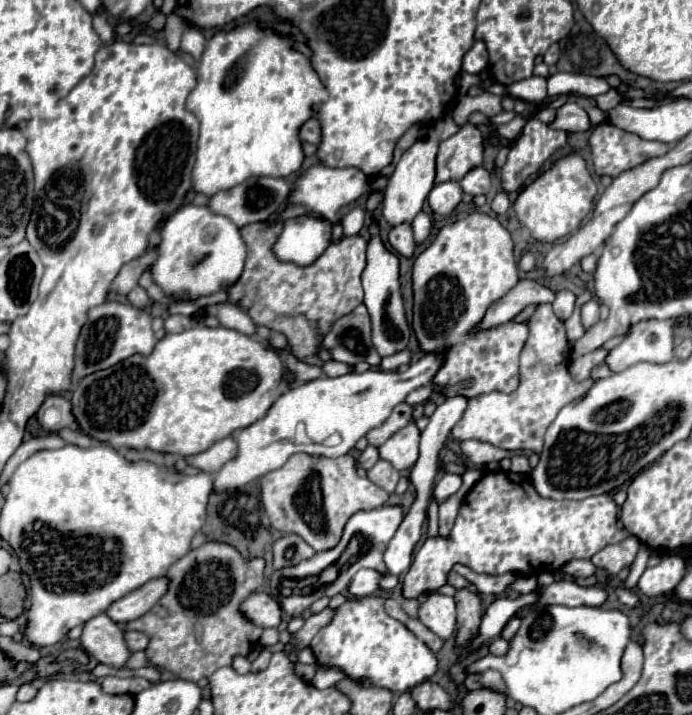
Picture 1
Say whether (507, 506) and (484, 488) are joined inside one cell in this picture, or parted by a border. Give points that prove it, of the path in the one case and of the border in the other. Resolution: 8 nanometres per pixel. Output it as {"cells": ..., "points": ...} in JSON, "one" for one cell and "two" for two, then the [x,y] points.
{"cells":"one","points":[[497,497]]}

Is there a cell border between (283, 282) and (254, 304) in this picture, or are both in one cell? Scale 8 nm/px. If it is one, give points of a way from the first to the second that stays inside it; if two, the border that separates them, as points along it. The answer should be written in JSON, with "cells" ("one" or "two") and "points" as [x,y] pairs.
{"cells":"one","points":[[273,303]]}

